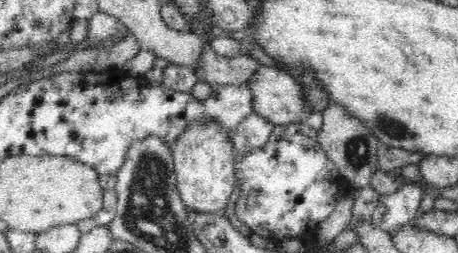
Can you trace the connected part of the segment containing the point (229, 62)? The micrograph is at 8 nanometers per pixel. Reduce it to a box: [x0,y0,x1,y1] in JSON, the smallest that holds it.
[192,37,260,85]

